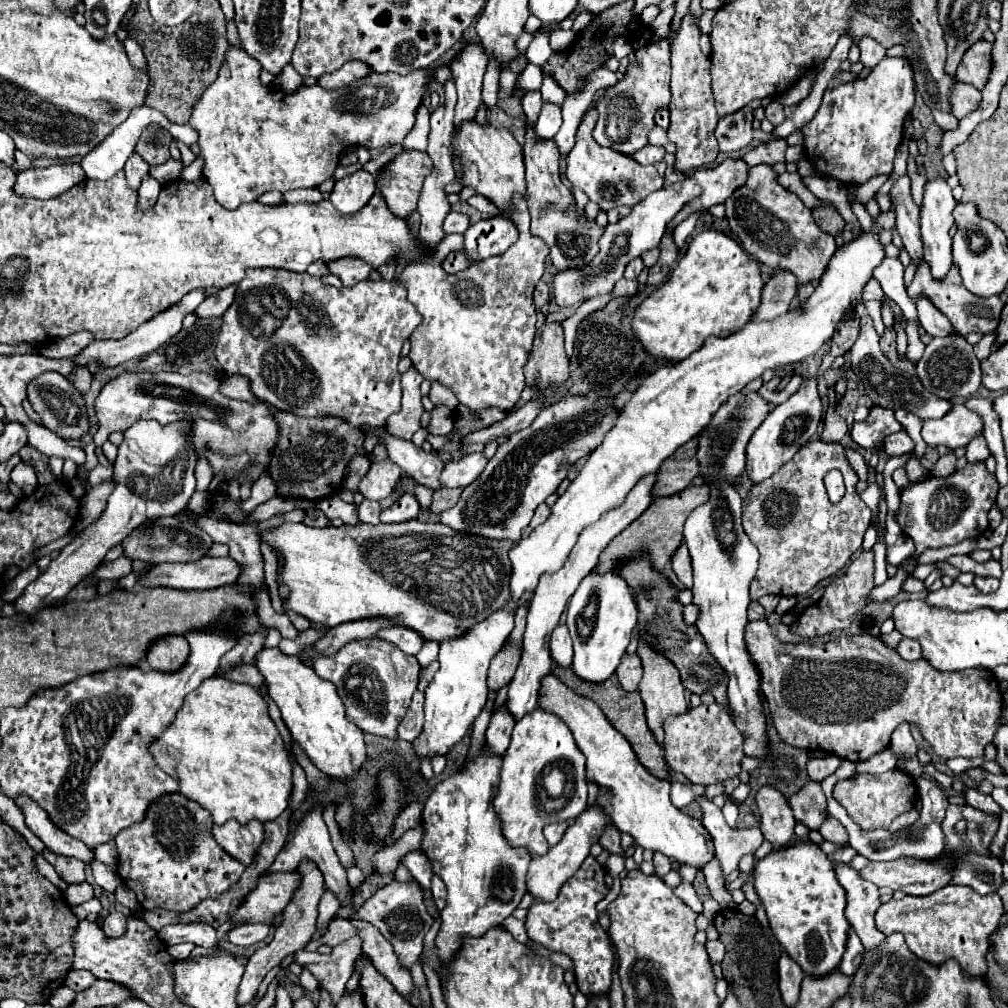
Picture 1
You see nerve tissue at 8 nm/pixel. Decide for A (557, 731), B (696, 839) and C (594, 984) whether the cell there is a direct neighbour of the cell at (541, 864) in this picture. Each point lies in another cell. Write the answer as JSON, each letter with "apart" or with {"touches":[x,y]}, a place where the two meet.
{"A":{"touches":[542,855]},"B":{"touches":[605,812]},"C":{"touches":[563,883]}}

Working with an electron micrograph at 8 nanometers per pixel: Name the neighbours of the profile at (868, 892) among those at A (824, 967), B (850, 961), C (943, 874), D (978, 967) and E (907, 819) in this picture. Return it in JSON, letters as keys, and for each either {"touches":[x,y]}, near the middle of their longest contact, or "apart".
{"A":{"touches":[845,894]},"B":{"touches":[858,938]},"C":{"touches":[867,879]},"D":{"touches":[874,921]},"E":"apart"}

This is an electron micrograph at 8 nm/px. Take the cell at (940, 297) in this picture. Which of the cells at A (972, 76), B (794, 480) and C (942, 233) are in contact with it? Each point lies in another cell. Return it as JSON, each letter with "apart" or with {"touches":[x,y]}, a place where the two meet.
{"A":"apart","B":"apart","C":{"touches":[932,275]}}

